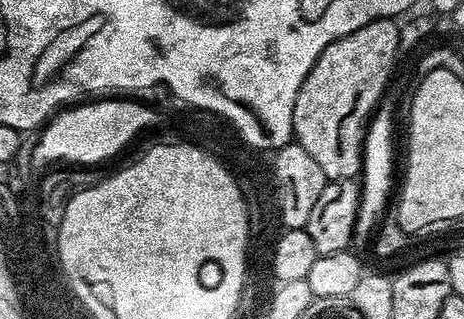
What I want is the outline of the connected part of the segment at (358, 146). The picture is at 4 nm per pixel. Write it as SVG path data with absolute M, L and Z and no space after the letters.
M377 19L340 37L335 43L323 49L316 65L312 65L308 77L304 77L300 93L296 93L293 138L304 149L308 149L308 154L316 160L316 165L324 169L327 180L354 179L362 171L363 139L368 120L383 98L382 90L390 79L394 58L400 55L399 30L399 24L394 19Z

